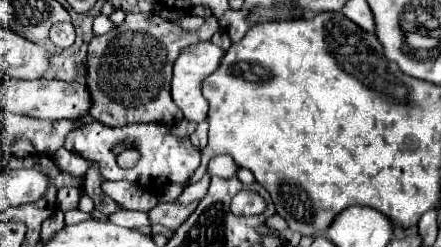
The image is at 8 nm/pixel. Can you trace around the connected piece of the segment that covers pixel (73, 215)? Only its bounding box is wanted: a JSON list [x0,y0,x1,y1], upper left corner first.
[65,208,91,224]

